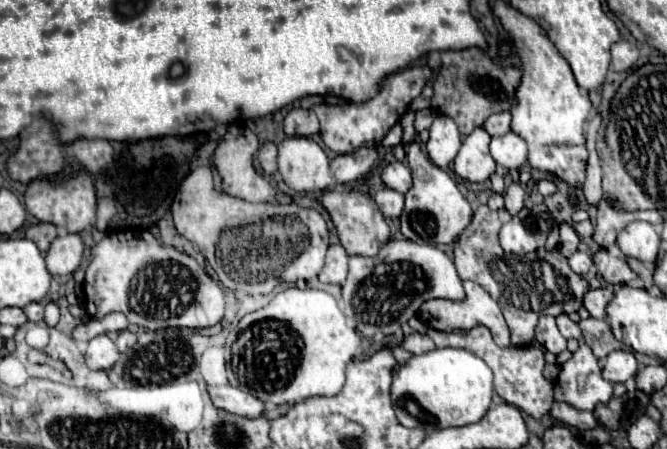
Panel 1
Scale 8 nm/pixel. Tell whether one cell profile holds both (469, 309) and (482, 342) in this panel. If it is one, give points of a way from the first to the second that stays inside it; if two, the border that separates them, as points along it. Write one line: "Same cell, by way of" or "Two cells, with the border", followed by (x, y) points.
Two cells, with the border (428, 328), (433, 328), (440, 332), (464, 333), (475, 327), (483, 326), (491, 332), (497, 345), (504, 348), (511, 346)

